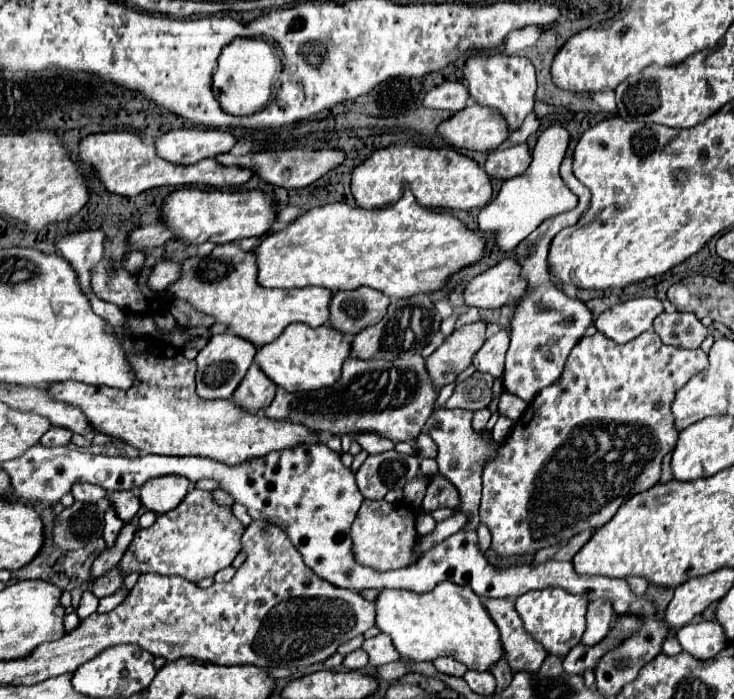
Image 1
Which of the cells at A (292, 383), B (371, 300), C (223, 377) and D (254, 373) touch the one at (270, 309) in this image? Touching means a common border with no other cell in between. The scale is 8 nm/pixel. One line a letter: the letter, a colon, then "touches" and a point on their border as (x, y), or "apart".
A: touches (292, 323)
B: touches (328, 307)
C: touches (242, 338)
D: apart

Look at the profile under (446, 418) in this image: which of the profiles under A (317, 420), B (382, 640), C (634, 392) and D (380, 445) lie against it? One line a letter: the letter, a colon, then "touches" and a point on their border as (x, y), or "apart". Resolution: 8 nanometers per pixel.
A: touches (427, 420)
B: apart
C: touches (481, 483)
D: apart

